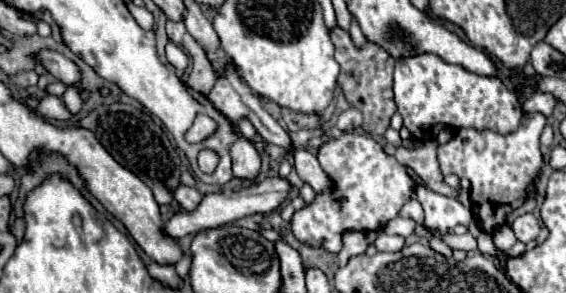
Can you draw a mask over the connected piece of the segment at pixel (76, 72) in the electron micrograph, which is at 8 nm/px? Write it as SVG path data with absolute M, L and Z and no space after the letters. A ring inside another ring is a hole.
M48 49L40 51L38 61L40 61L58 81L62 81L62 83L68 85L68 87L76 87L76 89L82 91L82 71L80 71L80 67L78 67L74 61L70 61L70 59L64 57L62 53L48 51Z

